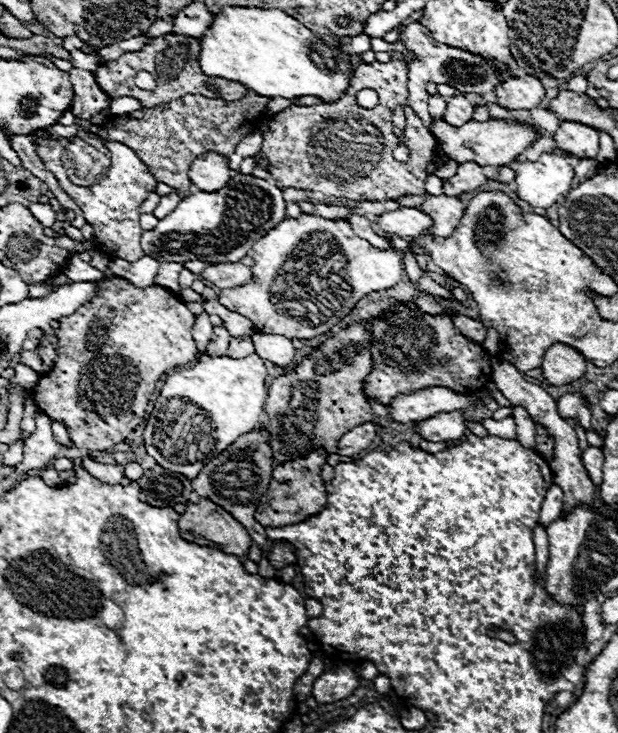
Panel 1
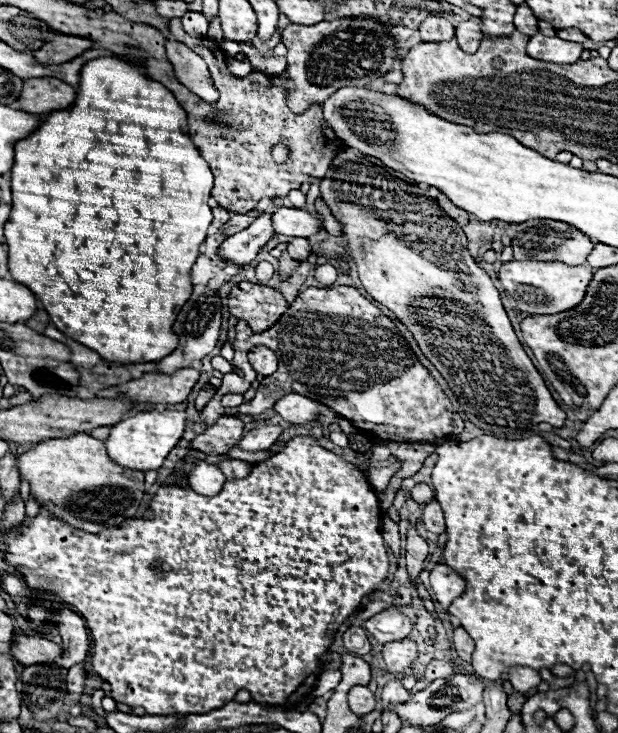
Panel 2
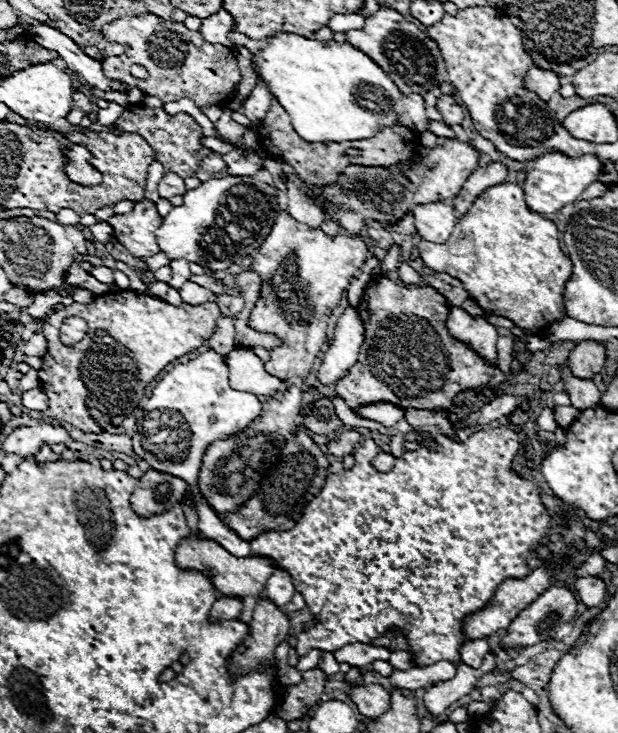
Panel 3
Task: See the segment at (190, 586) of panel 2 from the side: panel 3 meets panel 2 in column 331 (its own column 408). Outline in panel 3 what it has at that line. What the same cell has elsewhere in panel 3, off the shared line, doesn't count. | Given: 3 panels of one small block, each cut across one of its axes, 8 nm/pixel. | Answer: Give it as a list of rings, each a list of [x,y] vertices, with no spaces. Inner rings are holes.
[[[500,426],[489,430],[480,430],[474,432],[470,438],[466,438],[464,442],[456,442],[440,433],[431,434],[422,431],[424,439],[434,439],[437,444],[436,450],[428,450],[426,446],[419,446],[416,452],[404,452],[400,458],[396,458],[396,464],[390,472],[378,472],[372,466],[372,460],[379,453],[379,447],[373,440],[366,438],[366,442],[362,446],[356,448],[354,458],[356,464],[352,470],[344,470],[340,474],[328,474],[322,490],[306,504],[302,518],[298,520],[298,524],[292,530],[284,530],[284,532],[264,532],[262,536],[256,536],[250,546],[252,546],[252,556],[266,556],[270,560],[274,560],[274,566],[280,570],[290,572],[290,576],[294,578],[294,586],[296,590],[304,596],[308,608],[316,614],[318,624],[314,624],[312,628],[308,628],[306,632],[300,632],[296,636],[294,648],[298,652],[298,656],[306,656],[312,648],[318,648],[322,652],[336,652],[346,644],[370,644],[374,638],[380,638],[382,634],[386,634],[388,630],[400,630],[410,646],[410,652],[414,656],[414,666],[424,668],[424,666],[432,666],[440,660],[448,660],[454,662],[456,666],[464,664],[460,660],[460,648],[466,644],[466,636],[462,634],[462,622],[466,616],[482,610],[494,596],[498,584],[502,584],[506,578],[518,578],[518,576],[528,576],[530,574],[530,566],[528,566],[528,556],[542,546],[542,542],[552,534],[554,522],[552,522],[552,514],[548,512],[548,508],[542,504],[540,500],[540,488],[536,482],[532,482],[532,478],[528,476],[520,476],[512,470],[512,458],[518,454],[520,450],[520,438],[514,430],[510,430],[510,426]]]

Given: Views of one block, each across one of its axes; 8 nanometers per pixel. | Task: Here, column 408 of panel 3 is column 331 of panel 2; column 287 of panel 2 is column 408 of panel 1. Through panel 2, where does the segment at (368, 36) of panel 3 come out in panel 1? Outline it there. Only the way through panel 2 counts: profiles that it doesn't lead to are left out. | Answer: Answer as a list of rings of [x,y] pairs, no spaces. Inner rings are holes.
[[[414,22],[414,24],[408,24],[404,30],[402,30],[402,36],[400,40],[410,48],[414,50],[420,60],[408,56],[412,62],[408,66],[408,88],[410,88],[410,108],[414,108],[414,112],[424,120],[424,124],[432,130],[432,118],[428,118],[428,92],[426,92],[426,84],[428,82],[436,82],[436,84],[450,84],[454,88],[458,88],[460,92],[464,94],[486,94],[486,92],[492,92],[496,84],[500,84],[502,80],[510,78],[510,76],[516,76],[516,72],[510,68],[508,72],[500,74],[496,64],[492,60],[486,60],[482,58],[480,54],[472,54],[464,48],[450,48],[446,44],[438,44],[430,30],[426,26],[422,26],[420,22]]]

